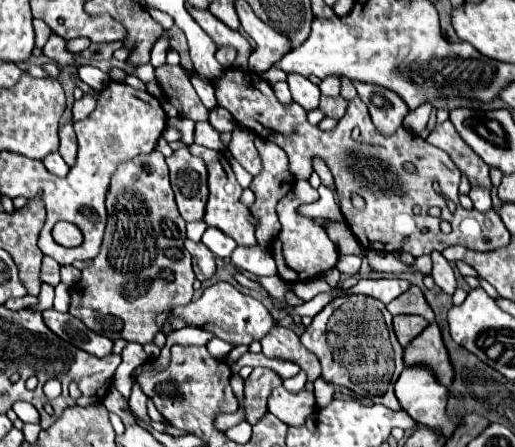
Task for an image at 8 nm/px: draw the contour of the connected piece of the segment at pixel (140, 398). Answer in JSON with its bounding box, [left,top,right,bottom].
[129,383,151,429]

